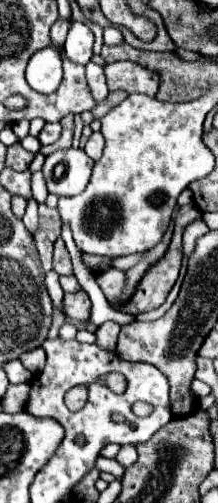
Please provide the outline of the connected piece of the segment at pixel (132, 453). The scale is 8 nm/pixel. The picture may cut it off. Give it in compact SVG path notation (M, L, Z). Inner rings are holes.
M122 446L120 452L116 454L116 460L118 460L124 468L132 466L132 464L136 462L136 446Z

